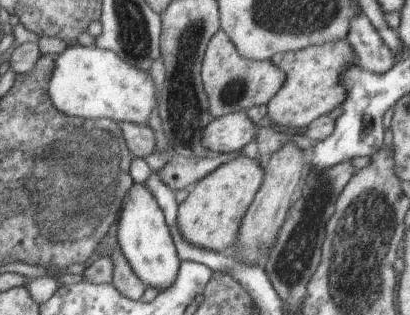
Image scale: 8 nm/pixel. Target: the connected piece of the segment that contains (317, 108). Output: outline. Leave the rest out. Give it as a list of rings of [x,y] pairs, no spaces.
[[[343,40],[308,46],[303,50],[277,54],[270,60],[286,72],[286,82],[281,92],[266,104],[266,116],[275,126],[305,128],[346,102],[348,91],[342,84],[342,76],[355,60],[350,42]]]

